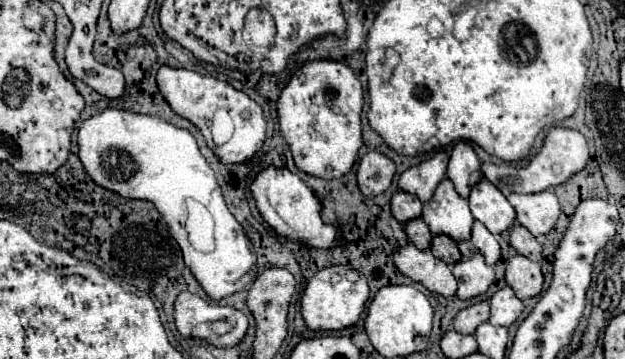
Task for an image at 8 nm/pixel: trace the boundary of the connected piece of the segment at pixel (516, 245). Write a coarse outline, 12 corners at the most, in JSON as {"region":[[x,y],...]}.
{"region":[[513,227],[509,243],[531,261],[541,261],[541,245],[525,227]]}

